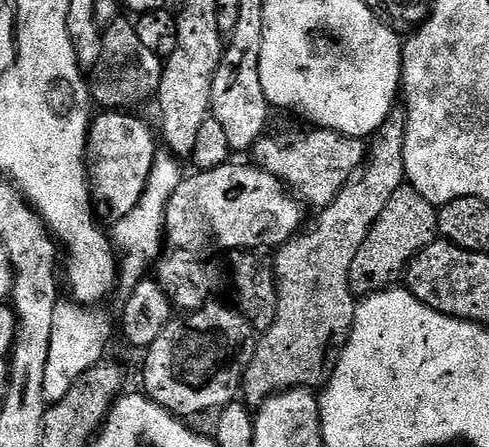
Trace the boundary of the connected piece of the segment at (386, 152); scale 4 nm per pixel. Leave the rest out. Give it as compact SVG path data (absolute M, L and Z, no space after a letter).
M395 110L374 133L372 151L360 175L351 179L349 184L345 184L339 190L338 197L327 208L317 213L318 221L311 228L303 227L273 253L274 277L278 283L276 318L270 329L261 333L252 362L242 379L240 396L247 405L261 406L270 396L286 392L290 388L318 390L329 382L335 366L338 365L342 347L346 345L346 340L350 336L350 327L354 324L356 297L350 290L352 258L356 258L356 250L360 250L364 238L368 238L368 230L372 230L376 218L380 218L380 210L388 206L388 198L392 198L392 194L396 194L396 190L407 183L404 166L405 137L406 113Z

